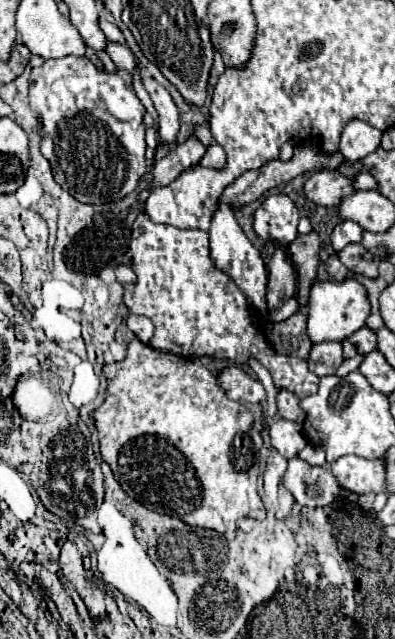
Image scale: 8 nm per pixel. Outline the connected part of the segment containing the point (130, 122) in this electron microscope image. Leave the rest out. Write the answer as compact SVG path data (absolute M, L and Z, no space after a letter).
M65 56L47 60L43 66L33 68L29 76L29 106L35 108L41 120L41 154L49 160L55 182L65 188L73 198L85 204L117 202L137 190L147 172L145 162L145 108L139 102L131 74L115 68L115 72L99 70L85 56Z

